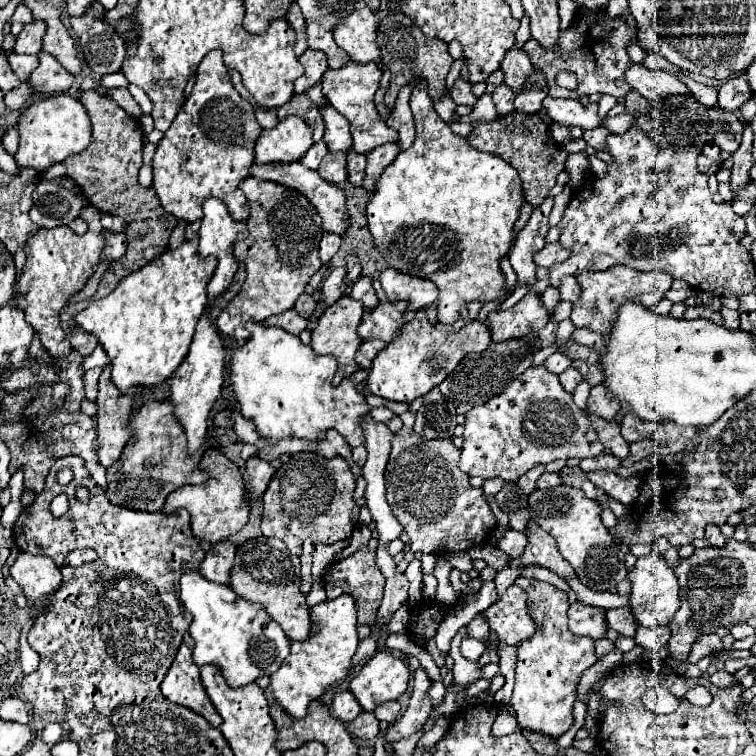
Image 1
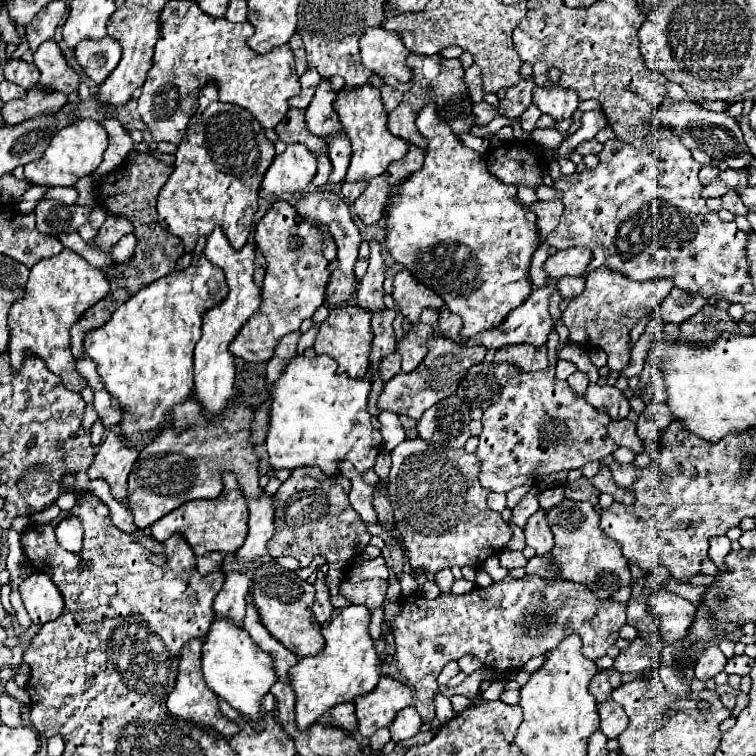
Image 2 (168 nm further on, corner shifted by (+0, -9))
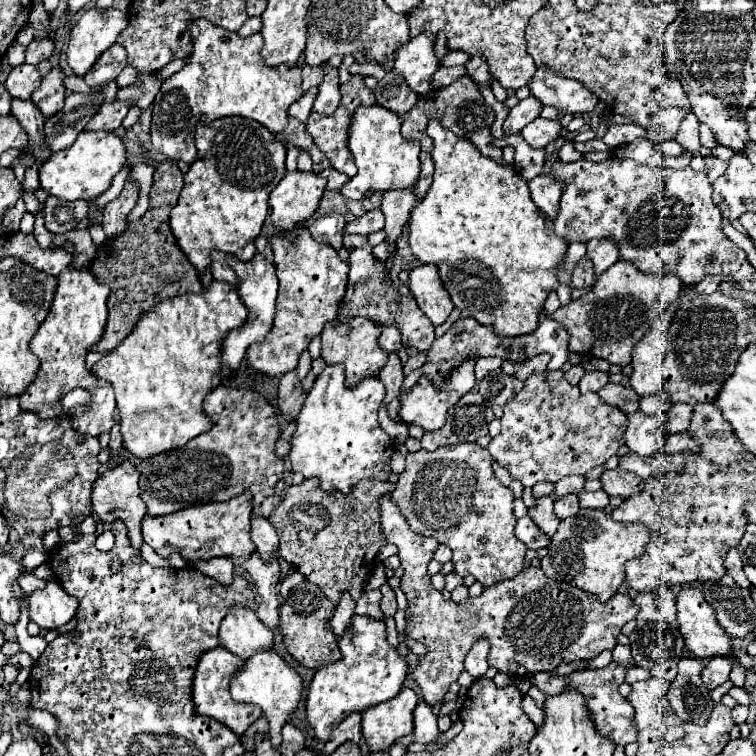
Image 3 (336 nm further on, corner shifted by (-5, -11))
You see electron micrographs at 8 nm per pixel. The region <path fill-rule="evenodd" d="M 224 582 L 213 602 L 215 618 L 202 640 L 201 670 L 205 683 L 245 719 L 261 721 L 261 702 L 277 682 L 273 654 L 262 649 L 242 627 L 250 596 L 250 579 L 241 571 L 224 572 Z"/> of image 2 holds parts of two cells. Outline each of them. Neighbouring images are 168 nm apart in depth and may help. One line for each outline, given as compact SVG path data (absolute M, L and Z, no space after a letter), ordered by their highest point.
M241 571L224 572L224 582L213 602L216 616L227 617L237 624L245 618L250 596L250 579Z
M218 616L210 621L206 637L202 640L201 670L207 687L212 689L218 698L224 699L245 719L261 721L259 712L262 698L270 693L270 689L277 682L277 672L273 654L257 645L242 624Z

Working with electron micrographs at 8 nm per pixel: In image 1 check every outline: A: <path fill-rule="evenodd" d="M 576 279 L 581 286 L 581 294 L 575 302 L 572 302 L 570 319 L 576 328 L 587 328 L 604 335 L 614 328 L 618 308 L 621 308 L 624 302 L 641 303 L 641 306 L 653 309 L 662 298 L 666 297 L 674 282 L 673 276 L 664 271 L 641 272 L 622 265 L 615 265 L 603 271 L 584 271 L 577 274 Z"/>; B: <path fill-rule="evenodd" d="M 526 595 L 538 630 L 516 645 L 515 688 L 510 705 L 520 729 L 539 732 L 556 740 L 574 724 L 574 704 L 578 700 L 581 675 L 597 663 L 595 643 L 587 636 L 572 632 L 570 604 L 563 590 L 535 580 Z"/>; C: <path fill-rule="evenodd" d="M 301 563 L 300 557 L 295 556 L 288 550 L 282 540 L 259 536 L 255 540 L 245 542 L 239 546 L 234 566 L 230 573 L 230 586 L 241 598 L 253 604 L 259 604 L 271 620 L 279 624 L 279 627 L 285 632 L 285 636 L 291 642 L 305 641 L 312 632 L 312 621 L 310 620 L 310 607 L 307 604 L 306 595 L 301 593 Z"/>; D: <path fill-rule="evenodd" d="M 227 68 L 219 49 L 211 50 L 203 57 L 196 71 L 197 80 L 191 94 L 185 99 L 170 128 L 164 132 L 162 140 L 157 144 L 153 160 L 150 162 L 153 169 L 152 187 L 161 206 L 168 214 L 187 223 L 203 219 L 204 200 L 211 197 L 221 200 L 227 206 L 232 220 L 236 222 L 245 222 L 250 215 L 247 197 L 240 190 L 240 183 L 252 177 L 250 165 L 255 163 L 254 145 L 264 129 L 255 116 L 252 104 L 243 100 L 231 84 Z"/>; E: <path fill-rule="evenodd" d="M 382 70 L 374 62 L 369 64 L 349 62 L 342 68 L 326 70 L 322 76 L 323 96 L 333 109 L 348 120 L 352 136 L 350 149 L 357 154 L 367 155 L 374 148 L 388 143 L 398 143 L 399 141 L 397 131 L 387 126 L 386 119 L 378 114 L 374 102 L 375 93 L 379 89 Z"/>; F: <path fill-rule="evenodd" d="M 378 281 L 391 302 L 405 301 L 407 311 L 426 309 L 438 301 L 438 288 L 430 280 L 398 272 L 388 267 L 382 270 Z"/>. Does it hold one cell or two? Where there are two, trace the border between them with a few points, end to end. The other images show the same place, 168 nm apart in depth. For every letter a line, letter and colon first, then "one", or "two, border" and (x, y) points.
A: one
B: one
C: one
D: one
E: one
F: one

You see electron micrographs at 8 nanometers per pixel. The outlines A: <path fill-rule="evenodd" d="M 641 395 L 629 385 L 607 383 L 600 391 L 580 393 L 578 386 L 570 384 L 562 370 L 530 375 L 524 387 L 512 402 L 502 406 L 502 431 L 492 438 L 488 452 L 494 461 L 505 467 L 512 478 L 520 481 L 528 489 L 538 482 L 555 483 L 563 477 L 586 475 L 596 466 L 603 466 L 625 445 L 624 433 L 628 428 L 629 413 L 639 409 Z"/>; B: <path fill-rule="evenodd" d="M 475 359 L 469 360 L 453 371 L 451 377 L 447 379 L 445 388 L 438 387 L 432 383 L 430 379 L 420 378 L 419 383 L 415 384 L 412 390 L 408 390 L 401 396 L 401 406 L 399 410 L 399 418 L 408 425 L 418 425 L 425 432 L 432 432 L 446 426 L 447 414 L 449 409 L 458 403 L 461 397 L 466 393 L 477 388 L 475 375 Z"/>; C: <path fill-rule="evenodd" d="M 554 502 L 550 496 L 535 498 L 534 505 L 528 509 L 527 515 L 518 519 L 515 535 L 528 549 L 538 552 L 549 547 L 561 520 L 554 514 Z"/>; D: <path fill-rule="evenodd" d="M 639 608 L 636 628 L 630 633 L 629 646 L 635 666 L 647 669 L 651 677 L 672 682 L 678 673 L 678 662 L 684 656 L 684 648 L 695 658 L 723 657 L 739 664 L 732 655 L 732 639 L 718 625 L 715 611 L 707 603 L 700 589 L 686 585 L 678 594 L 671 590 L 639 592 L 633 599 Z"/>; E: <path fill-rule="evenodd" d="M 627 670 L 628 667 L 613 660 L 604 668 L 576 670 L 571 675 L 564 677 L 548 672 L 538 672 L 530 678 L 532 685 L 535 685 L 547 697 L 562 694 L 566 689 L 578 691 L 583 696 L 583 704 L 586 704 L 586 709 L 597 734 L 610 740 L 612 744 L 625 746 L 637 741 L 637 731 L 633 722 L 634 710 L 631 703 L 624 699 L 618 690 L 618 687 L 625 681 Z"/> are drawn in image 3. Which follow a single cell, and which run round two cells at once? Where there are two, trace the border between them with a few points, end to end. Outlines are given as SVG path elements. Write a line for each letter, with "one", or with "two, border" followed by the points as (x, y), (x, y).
A: two, border (597, 392), (603, 400), (617, 406), (626, 415)
B: one
C: two, border (527, 514), (538, 527), (550, 538)
D: two, border (677, 594), (675, 598), (676, 619), (685, 646)
E: one

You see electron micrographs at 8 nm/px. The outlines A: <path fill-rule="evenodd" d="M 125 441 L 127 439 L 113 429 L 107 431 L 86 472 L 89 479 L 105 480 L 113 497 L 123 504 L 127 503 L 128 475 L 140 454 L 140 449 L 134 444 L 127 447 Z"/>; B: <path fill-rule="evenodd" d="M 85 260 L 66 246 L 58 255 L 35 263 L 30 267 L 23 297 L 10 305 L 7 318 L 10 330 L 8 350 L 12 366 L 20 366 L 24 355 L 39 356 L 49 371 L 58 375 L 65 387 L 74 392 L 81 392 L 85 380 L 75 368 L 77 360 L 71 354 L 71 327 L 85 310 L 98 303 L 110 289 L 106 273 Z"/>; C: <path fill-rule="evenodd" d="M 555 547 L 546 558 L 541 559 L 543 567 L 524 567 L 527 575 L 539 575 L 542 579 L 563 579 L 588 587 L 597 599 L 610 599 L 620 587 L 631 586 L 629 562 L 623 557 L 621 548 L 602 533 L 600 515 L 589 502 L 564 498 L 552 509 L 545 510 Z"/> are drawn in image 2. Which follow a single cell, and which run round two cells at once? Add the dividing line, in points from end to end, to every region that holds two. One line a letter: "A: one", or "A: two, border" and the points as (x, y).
A: one
B: one
C: one

